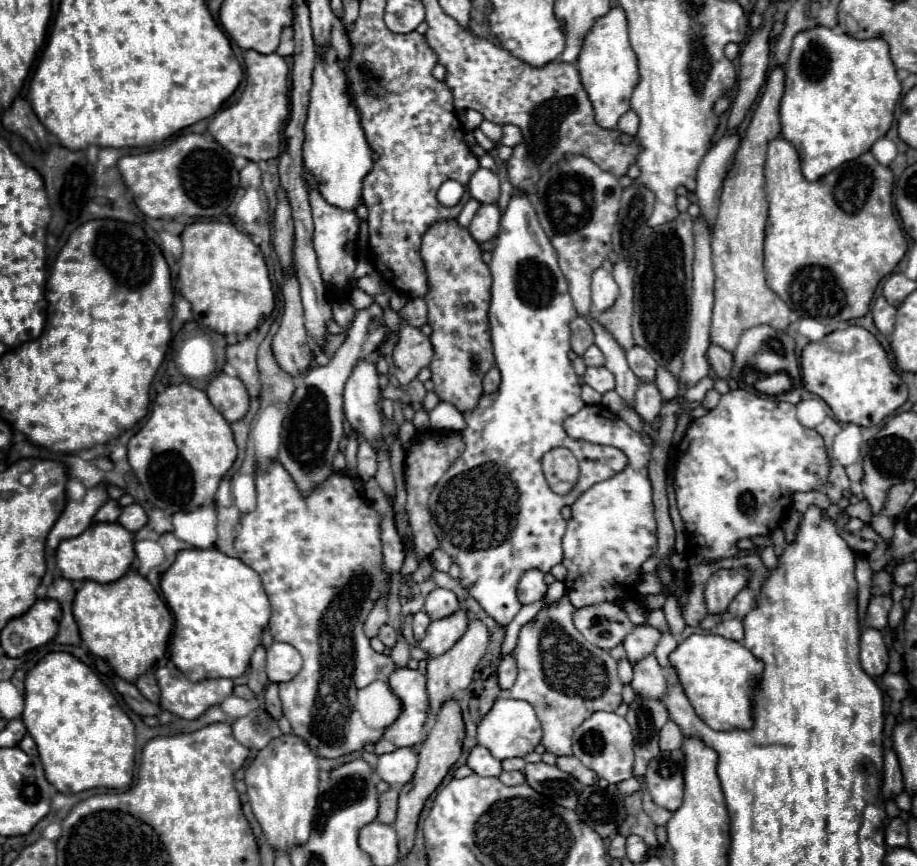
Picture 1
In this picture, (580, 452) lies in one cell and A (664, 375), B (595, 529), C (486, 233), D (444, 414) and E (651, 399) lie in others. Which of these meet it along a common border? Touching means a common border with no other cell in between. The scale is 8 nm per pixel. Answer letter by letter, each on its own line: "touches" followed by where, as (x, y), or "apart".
A: apart
B: touches (593, 443)
C: touches (498, 227)
D: touches (464, 423)
E: apart

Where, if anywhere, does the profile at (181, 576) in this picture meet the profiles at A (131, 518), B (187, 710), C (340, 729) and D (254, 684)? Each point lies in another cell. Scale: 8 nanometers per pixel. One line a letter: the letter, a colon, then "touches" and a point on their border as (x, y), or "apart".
A: apart
B: touches (198, 681)
C: touches (263, 587)
D: touches (251, 656)

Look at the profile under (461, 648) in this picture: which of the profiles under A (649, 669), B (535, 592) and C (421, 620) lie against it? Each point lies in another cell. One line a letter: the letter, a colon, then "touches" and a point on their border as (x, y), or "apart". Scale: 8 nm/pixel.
A: apart
B: apart
C: apart

